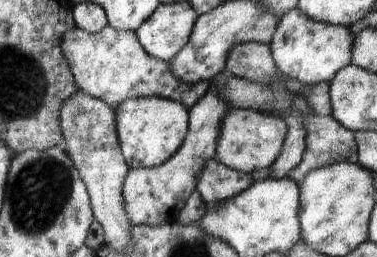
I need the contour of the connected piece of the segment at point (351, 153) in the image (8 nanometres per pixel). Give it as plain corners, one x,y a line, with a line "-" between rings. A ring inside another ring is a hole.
307,115
305,131
308,131
307,149
300,165
291,175
287,175
290,180
300,184
305,175
320,167
331,167
337,162
359,163
359,144
355,132
332,115

